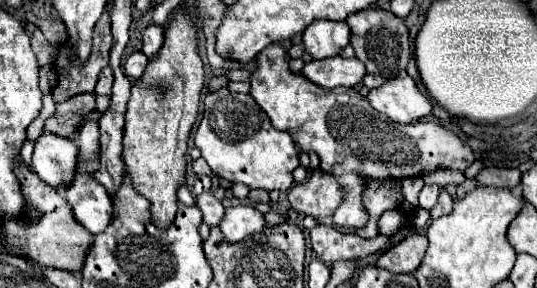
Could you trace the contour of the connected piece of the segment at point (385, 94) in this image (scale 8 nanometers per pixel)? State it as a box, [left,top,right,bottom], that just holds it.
[368,76,432,122]

